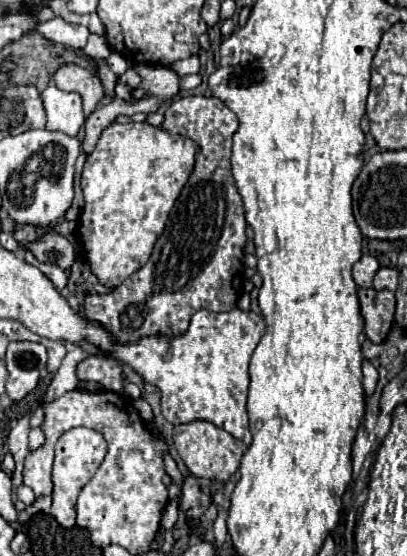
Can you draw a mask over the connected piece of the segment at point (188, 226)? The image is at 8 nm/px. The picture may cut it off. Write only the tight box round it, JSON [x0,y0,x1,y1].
[83,97,247,345]

